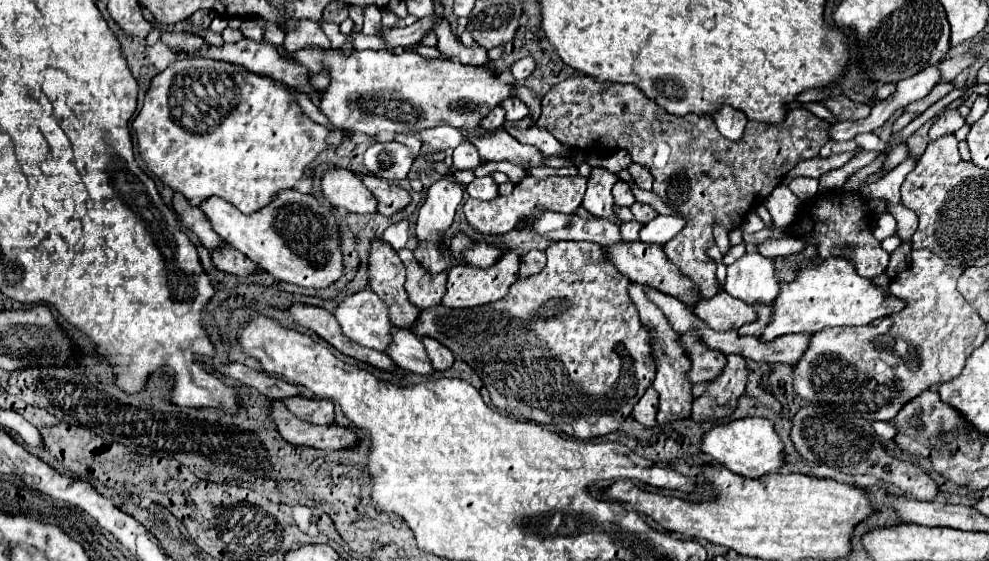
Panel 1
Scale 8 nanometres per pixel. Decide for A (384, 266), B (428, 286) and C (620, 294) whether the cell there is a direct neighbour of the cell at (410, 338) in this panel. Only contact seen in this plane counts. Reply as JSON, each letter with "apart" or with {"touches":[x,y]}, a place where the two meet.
{"A":{"touches":[403,328]},"B":"apart","C":{"touches":[415,334]}}

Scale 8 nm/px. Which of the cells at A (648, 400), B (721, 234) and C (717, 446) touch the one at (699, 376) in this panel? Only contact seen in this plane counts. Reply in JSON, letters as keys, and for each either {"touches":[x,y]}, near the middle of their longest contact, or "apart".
{"A":"apart","B":"apart","C":"apart"}

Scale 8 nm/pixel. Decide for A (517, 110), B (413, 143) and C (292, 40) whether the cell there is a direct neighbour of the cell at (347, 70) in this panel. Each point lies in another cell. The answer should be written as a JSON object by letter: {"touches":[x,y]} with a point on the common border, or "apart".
{"A":{"touches":[507,99]},"B":{"touches":[407,133]},"C":{"touches":[310,47]}}

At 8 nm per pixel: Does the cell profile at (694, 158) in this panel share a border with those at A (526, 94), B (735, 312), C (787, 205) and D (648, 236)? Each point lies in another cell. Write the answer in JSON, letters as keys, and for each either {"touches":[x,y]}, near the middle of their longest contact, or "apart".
{"A":{"touches":[540,108]},"B":{"touches":[711,297]},"C":{"touches":[769,189]},"D":{"touches":[678,231]}}

